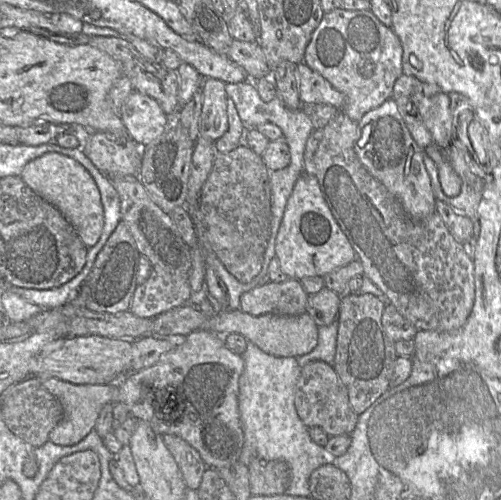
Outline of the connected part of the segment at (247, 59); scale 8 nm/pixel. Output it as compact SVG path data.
M234 40L227 57L240 66L253 82L271 78L271 69L266 62L261 47L256 41L243 42Z

